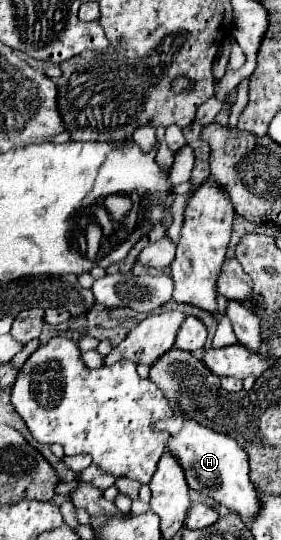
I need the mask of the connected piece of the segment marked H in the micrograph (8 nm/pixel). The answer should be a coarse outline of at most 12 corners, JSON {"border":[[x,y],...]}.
{"border":[[185,412],[167,452],[189,488],[259,512],[245,450]]}

